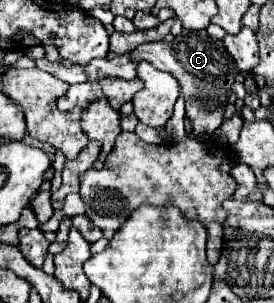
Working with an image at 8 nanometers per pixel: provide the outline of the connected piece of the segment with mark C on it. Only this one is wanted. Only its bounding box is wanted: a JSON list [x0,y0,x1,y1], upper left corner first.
[131,29,239,137]

